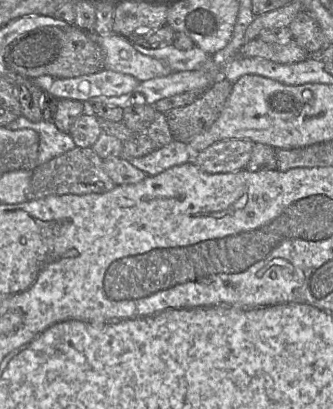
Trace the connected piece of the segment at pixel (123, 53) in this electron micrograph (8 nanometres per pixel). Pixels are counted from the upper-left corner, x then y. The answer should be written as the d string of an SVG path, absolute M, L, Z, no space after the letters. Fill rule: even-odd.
M112 32L108 35L91 33L84 35L89 36L103 49L105 53L104 69L131 75L139 82L172 73L166 63L140 53L128 38L119 34Z

